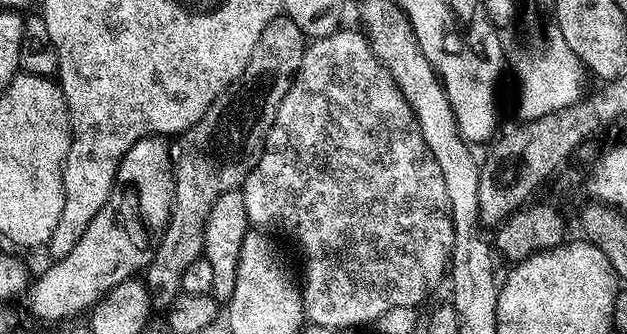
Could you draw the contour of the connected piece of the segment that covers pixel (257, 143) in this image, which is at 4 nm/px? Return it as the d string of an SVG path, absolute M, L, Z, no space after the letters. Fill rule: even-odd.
M287 16L270 20L238 80L234 80L206 108L202 120L184 131L171 143L172 175L176 181L172 197L172 211L168 225L160 237L152 263L146 271L146 285L153 307L168 308L180 297L182 274L204 252L206 220L210 208L222 192L243 187L246 176L258 164L264 151L266 136L274 124L278 104L286 96L296 79L306 39ZM176 142L176 143L175 143ZM148 277L148 278L147 278Z

